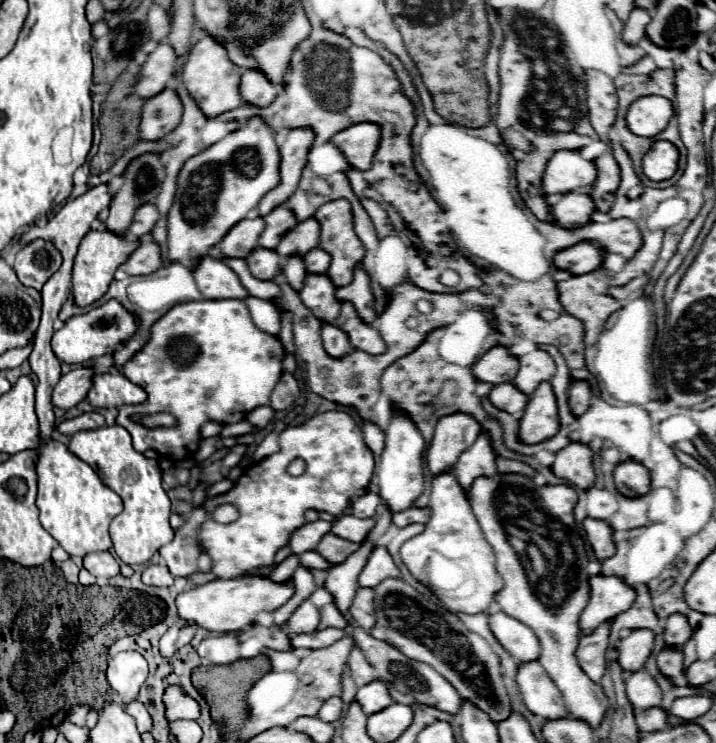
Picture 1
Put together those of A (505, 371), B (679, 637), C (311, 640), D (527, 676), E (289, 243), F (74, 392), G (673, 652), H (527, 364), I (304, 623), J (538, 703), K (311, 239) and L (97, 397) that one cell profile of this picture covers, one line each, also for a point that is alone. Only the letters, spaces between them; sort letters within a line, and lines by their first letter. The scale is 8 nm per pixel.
A
B
C
D J
E K
F
G
H
I
L

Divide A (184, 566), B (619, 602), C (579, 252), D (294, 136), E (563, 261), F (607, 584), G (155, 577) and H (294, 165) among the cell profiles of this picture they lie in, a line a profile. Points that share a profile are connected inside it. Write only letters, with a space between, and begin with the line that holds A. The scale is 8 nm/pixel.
A
B F
C E
D H
G

